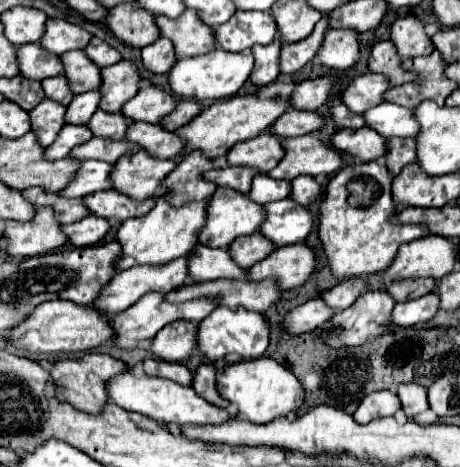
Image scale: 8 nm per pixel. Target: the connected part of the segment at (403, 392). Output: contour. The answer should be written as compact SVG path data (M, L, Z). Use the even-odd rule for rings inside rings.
M400 384L398 386L398 398L402 402L402 410L408 418L414 418L416 414L424 412L428 408L426 400L426 388L416 384Z

